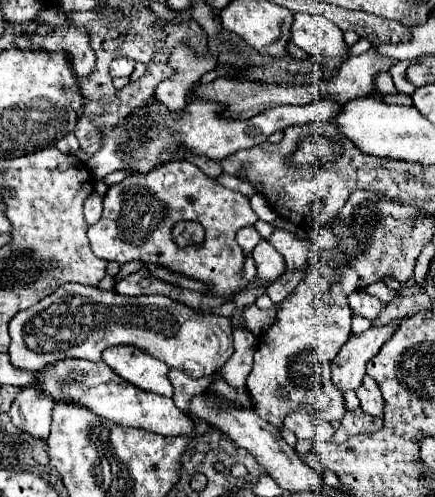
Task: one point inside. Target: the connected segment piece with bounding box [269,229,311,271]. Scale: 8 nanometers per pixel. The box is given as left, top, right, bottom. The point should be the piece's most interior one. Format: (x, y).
(295, 251)

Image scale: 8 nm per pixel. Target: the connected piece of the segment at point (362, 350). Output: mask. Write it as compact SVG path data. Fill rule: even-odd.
M401 319L391 321L387 325L371 325L365 333L361 335L351 335L349 341L341 347L339 355L335 357L335 363L331 363L333 369L333 383L341 391L357 389L363 375L365 375L365 365L367 361L379 353L381 345L397 331Z

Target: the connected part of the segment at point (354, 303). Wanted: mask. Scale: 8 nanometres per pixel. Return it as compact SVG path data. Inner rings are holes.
M355 291L353 295L349 295L349 305L355 313L367 317L367 319L375 319L379 315L379 311L385 307L385 303L365 291Z

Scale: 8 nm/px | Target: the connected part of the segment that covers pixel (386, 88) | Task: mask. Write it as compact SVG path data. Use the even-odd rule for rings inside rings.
M379 73L379 75L375 77L373 97L383 99L385 95L395 95L395 93L397 93L397 87L395 87L395 83L393 83L391 75L389 75L389 73Z

